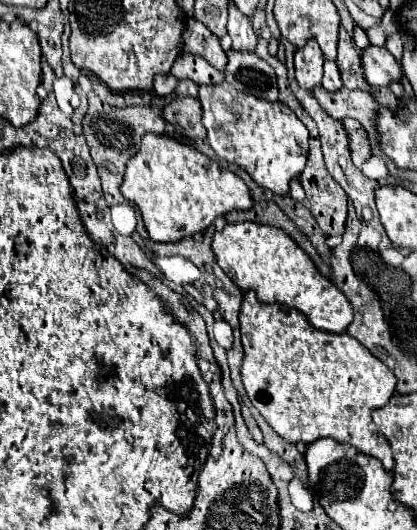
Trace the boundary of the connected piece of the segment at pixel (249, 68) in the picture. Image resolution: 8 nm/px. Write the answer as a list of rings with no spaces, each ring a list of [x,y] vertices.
[[[227,52],[227,68],[225,78],[235,86],[239,92],[255,94],[257,98],[277,100],[277,78],[273,68],[259,58],[255,52]]]

